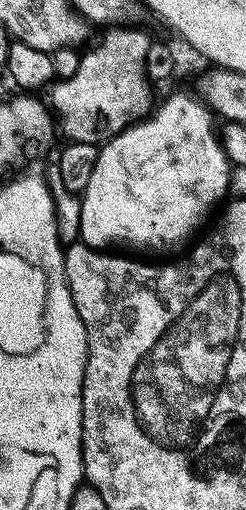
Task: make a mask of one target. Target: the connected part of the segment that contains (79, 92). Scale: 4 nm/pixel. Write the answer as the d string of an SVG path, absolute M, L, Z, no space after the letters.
M134 25L112 26L101 34L102 40L91 51L81 52L82 60L76 73L72 73L72 77L67 79L58 79L48 91L48 106L56 116L61 138L63 135L63 140L71 143L106 143L119 131L128 129L133 123L146 118L156 103L156 99L150 96L152 84L146 76L146 54L148 45L152 42L151 36L146 36L142 29Z

